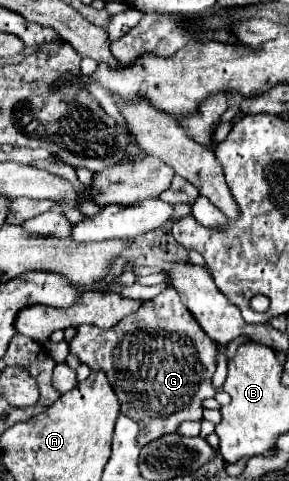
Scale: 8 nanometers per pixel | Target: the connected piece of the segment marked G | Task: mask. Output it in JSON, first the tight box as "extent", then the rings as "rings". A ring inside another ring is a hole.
{"extent":[69,285,217,447],"rings":[[[171,285],[163,289],[155,299],[143,301],[133,315],[121,319],[111,329],[81,325],[77,329],[77,335],[69,341],[69,351],[89,369],[103,371],[107,375],[121,403],[121,411],[139,423],[137,443],[141,447],[165,433],[175,433],[183,421],[203,419],[201,403],[217,393],[211,385],[217,359],[217,345],[207,337],[207,333],[201,329],[193,313],[183,305],[181,297]]]}

